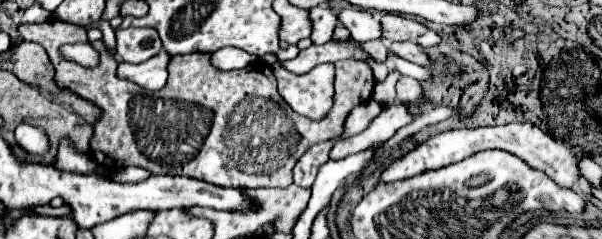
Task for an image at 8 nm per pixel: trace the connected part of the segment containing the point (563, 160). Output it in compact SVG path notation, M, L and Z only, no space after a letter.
M509 123L503 127L479 127L479 129L455 129L455 131L445 131L437 137L427 139L425 143L421 143L417 149L409 151L407 155L403 155L401 159L393 161L379 177L379 183L395 183L401 179L409 179L415 177L427 169L439 169L451 163L457 163L477 151L483 149L503 149L509 151L513 155L517 155L519 159L523 159L527 165L531 165L533 169L539 169L543 173L547 173L551 179L555 179L555 183L559 183L561 187L571 187L579 175L577 171L577 163L575 163L575 155L571 155L571 151L561 143L555 141L549 133L541 131L539 127L531 125L531 123Z

